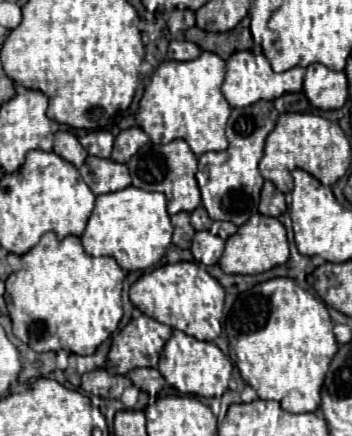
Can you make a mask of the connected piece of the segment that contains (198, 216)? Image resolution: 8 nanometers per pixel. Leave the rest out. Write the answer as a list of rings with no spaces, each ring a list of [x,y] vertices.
[[[199,206],[191,212],[191,224],[195,230],[209,230],[211,228],[211,218],[207,216],[203,206]]]

